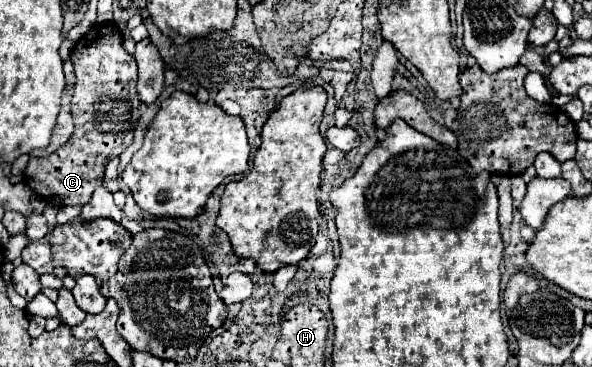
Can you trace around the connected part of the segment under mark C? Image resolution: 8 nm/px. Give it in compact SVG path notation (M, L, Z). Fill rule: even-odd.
M95 23L93 29L83 35L73 51L71 51L71 63L75 69L75 87L73 87L73 99L71 99L71 113L75 119L75 131L63 147L57 149L57 153L39 159L31 157L25 167L25 183L33 189L35 195L43 197L51 205L85 205L89 203L93 191L103 181L103 171L109 159L119 157L131 143L133 143L133 131L137 127L137 121L141 117L141 101L137 99L137 63L133 55L129 55L123 49L123 35L117 29L115 23Z

